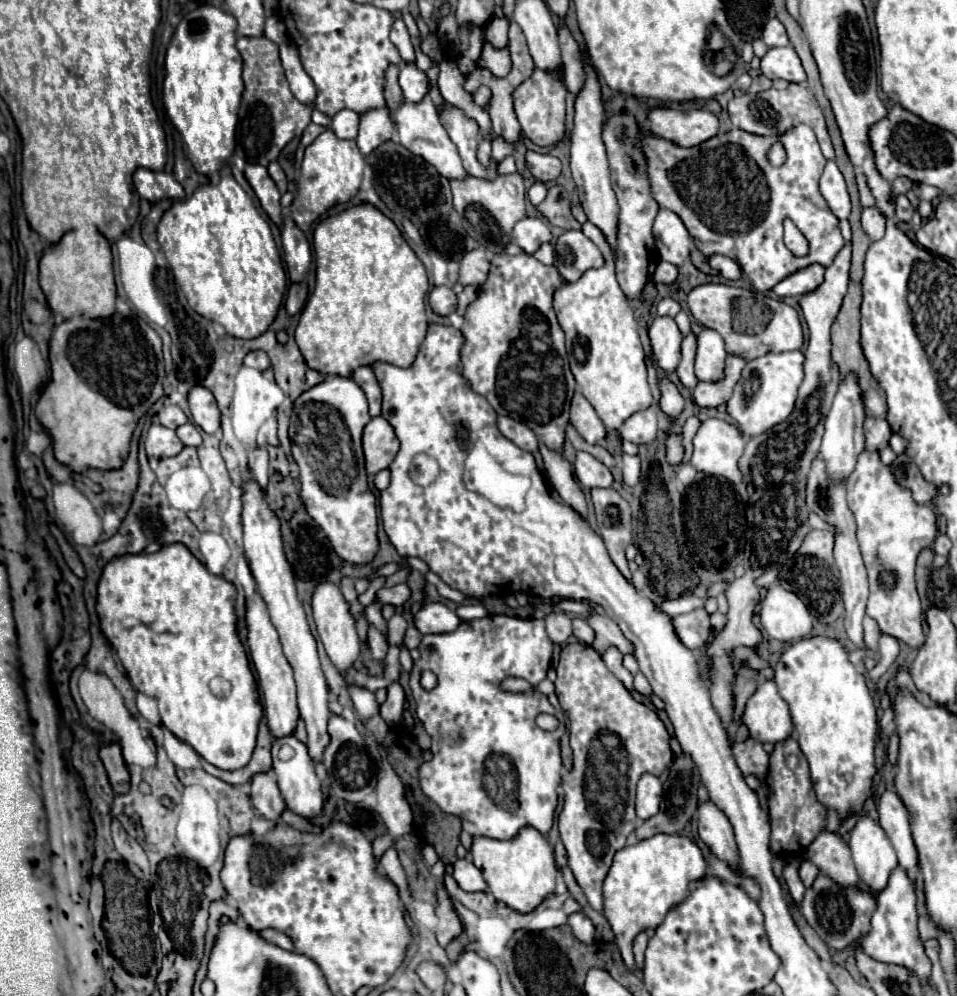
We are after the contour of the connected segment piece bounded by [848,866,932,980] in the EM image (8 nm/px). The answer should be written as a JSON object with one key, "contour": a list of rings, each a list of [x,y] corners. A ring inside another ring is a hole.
{"contour":[[[900,866],[892,872],[892,876],[888,880],[888,886],[880,894],[876,894],[876,910],[874,910],[874,914],[870,918],[868,934],[860,936],[858,940],[854,940],[848,948],[850,950],[862,948],[864,954],[868,954],[870,958],[874,958],[878,962],[904,966],[918,980],[928,980],[930,978],[932,962],[926,956],[924,942],[920,940],[920,934],[918,934],[918,914],[916,914],[914,882],[908,880],[906,872]]]}

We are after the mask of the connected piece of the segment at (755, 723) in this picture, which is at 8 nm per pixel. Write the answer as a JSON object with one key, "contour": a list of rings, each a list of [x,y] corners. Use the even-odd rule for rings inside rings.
{"contour":[[[766,680],[748,698],[742,722],[750,730],[750,738],[758,742],[782,742],[792,734],[792,720],[788,704],[780,698],[778,688],[772,680]]]}

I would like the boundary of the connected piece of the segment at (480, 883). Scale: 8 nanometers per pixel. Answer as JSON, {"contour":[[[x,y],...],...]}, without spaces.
{"contour":[[[456,860],[454,862],[454,880],[460,884],[466,892],[482,892],[486,890],[486,882],[482,878],[482,872],[470,862],[470,860]]]}

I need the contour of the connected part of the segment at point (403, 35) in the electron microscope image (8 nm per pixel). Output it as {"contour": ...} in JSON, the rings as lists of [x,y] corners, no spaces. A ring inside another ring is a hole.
{"contour":[[[400,18],[392,26],[390,40],[398,48],[398,52],[400,52],[400,56],[402,56],[404,62],[414,62],[414,48],[412,48],[412,42],[410,42],[410,36],[408,36],[408,30],[406,30],[406,24]]]}

